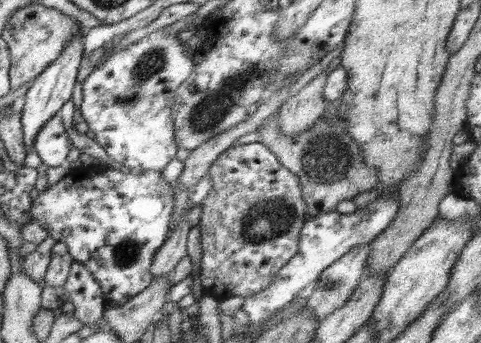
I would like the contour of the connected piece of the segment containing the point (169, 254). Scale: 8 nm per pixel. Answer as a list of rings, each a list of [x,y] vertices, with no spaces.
[[[188,201],[188,207],[186,207],[185,213],[182,215],[180,221],[178,221],[178,227],[172,231],[170,237],[157,250],[152,267],[149,270],[153,278],[156,276],[165,276],[165,274],[169,275],[176,268],[176,265],[188,256],[186,240],[191,228],[186,222],[186,213],[193,207],[194,205]]]

